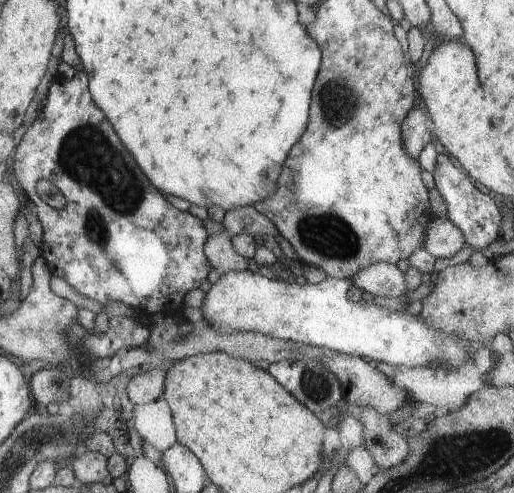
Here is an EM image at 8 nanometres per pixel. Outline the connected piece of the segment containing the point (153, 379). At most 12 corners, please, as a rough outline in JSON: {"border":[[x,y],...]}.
{"border":[[167,369],[140,373],[127,386],[132,404],[163,396]]}

